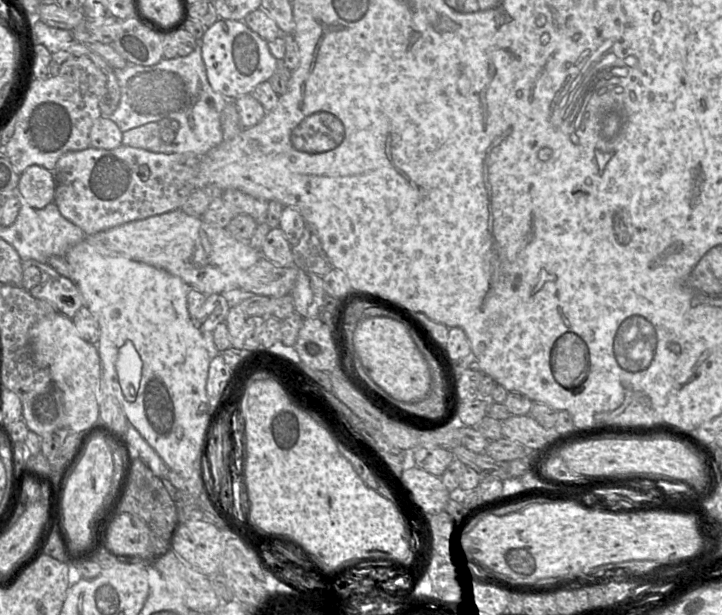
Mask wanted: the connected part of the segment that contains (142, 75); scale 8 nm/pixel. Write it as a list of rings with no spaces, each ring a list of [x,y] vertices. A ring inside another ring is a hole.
[[[198,40],[196,48],[187,56],[162,58],[151,66],[127,64],[122,69],[114,70],[120,87],[121,98],[117,109],[109,117],[123,133],[123,145],[154,153],[183,153],[203,156],[223,142],[220,115],[227,104],[227,99],[216,92],[208,81],[202,58],[201,42]],[[163,118],[174,119],[179,123],[176,137],[170,144],[163,142],[160,137],[158,121]]]

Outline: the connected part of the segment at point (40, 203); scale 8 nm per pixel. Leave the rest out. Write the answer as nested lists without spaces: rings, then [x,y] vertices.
[[[31,165],[22,174],[16,194],[32,208],[43,209],[54,202],[56,179],[54,173],[39,165]]]

